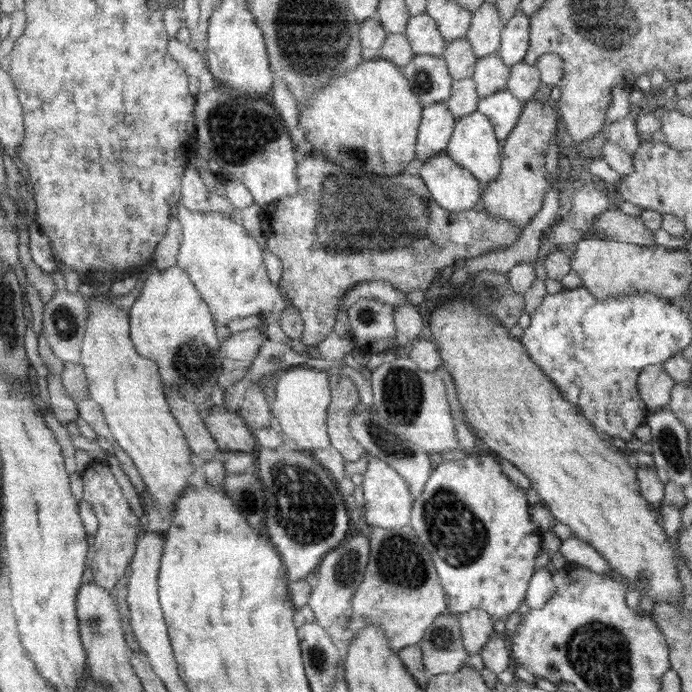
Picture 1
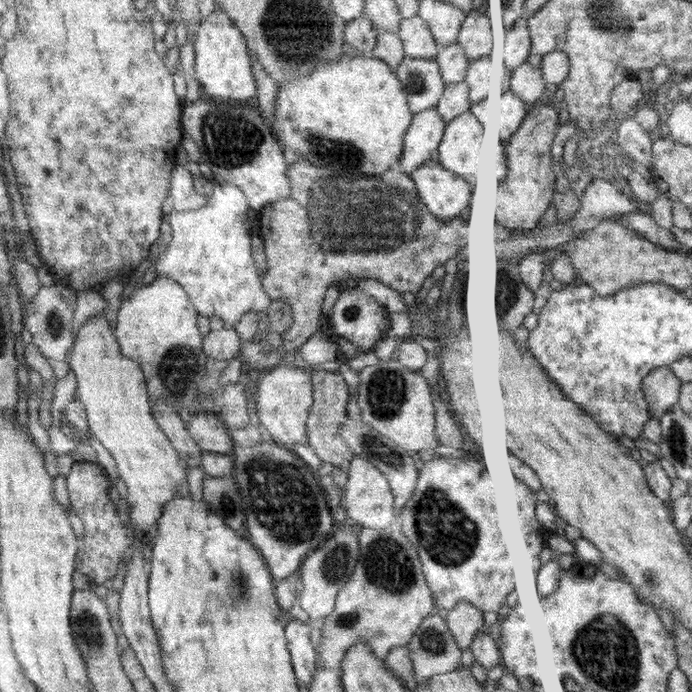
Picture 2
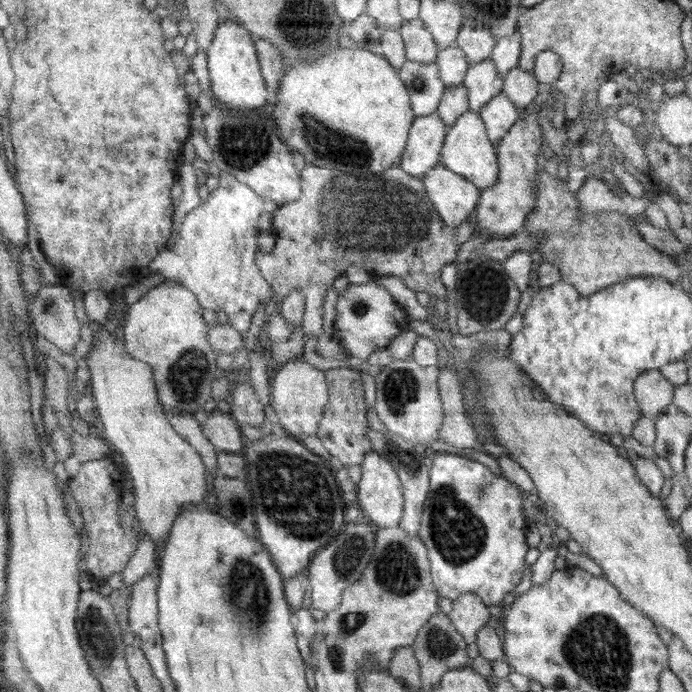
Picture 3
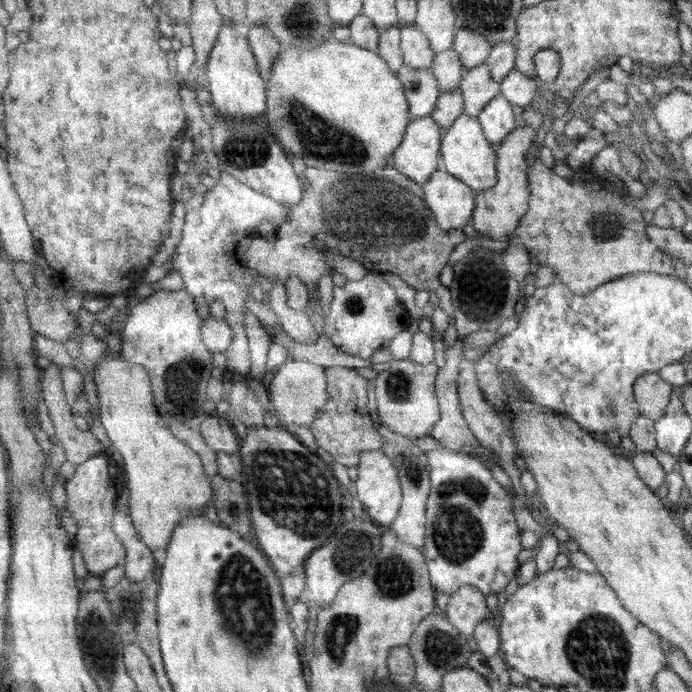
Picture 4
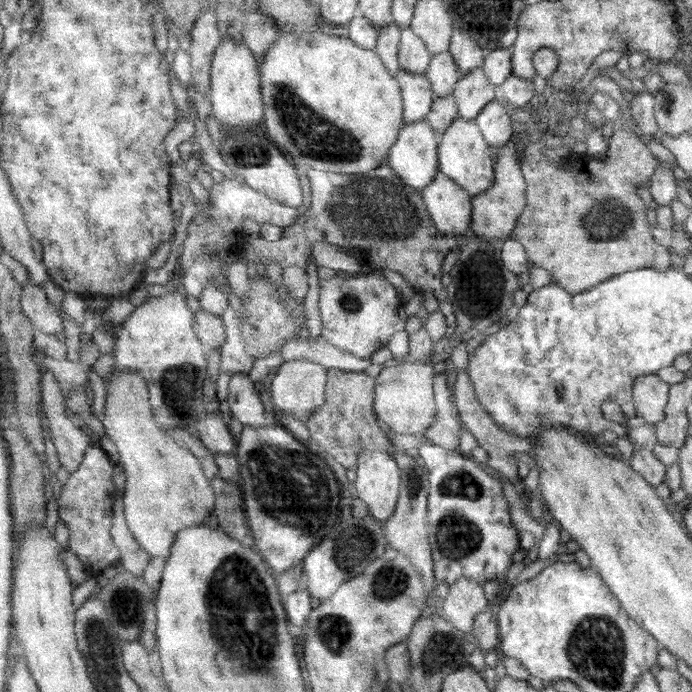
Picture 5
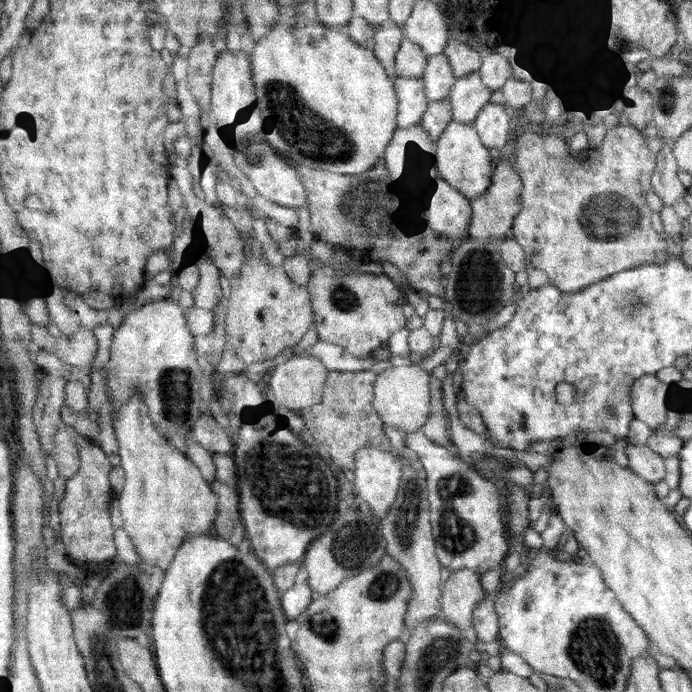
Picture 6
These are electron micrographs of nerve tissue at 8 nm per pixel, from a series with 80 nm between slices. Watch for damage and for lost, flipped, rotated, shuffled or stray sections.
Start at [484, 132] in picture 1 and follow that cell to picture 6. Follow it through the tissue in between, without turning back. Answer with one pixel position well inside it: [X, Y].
[462, 159]

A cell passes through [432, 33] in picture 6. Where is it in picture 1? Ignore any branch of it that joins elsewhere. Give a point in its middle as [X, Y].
[454, 20]

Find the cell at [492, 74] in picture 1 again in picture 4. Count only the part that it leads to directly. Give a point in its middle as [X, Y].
[479, 87]

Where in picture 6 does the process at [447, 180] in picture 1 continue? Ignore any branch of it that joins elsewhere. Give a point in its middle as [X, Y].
[450, 213]

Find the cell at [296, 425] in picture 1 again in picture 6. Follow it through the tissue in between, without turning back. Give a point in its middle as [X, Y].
[299, 383]

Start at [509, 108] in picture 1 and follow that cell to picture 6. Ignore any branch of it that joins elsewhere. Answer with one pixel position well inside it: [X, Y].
[493, 125]

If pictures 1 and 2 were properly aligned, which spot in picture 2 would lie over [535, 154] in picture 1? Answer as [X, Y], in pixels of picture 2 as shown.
[543, 153]

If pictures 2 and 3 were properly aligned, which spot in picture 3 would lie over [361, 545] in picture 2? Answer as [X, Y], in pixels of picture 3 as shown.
[373, 544]

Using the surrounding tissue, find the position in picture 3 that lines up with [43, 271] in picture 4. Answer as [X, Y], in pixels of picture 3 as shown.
[43, 271]

